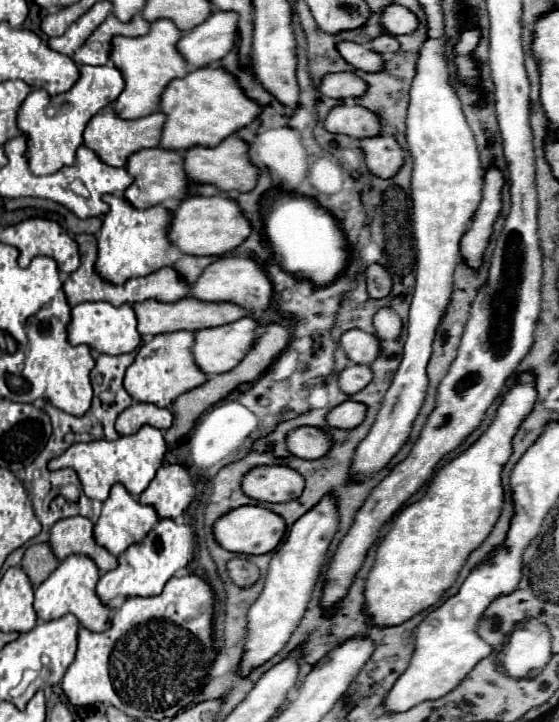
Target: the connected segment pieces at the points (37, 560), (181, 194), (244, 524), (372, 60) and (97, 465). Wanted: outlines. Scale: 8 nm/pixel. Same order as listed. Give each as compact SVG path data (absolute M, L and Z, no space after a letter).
M38 543L26 549L24 559L22 559L22 569L24 573L30 577L32 585L38 587L44 579L48 579L48 575L58 567L58 559L52 553L48 543Z
M162 147L142 149L128 159L126 171L134 177L134 183L124 191L124 199L132 203L136 209L160 205L164 199L182 201L188 193L188 175L184 175L184 157L178 151L164 151Z
M238 507L232 509L228 515L220 517L214 525L214 537L216 541L234 553L244 553L244 555L264 555L270 553L278 547L278 543L282 541L286 533L286 523L284 519L280 519L280 515L276 515L270 509L264 507Z
M342 41L342 43L338 43L338 51L350 65L354 65L360 71L366 71L366 73L384 71L384 63L386 63L384 57L376 51L366 49L364 45Z
M142 427L134 435L122 435L116 441L88 441L88 443L74 443L64 455L52 459L48 463L50 469L62 469L72 467L82 483L82 489L88 499L106 501L110 487L116 483L122 483L132 495L140 495L150 481L154 479L158 467L162 465L166 453L166 441L156 427Z

